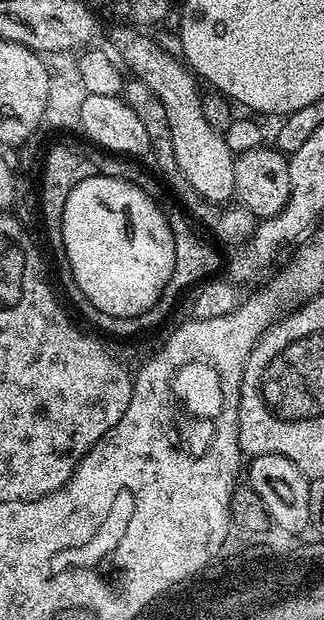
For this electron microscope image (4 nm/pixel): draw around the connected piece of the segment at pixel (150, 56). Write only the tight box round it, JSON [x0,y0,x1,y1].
[111,25,236,204]

